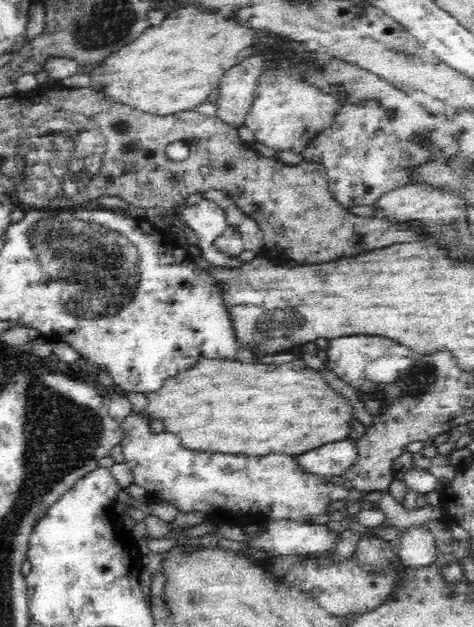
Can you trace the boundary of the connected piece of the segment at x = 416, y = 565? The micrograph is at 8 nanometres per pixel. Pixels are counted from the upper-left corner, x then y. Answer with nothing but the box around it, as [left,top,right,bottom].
[397,526,436,571]

